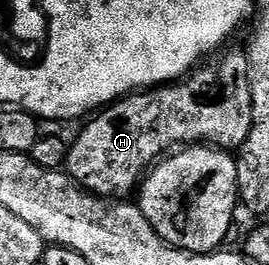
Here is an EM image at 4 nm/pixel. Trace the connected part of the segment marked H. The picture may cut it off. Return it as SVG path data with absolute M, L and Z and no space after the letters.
M244 52L223 54L213 57L181 81L127 94L119 102L103 107L91 119L93 122L76 139L71 139L66 163L68 175L84 190L97 194L99 198L128 200L137 193L152 167L177 148L207 144L229 152L239 151L246 136L250 136L252 127L248 55Z

